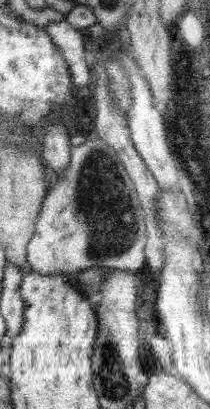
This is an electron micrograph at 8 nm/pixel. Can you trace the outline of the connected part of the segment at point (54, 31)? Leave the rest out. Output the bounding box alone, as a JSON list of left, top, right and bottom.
[45,19,90,92]

